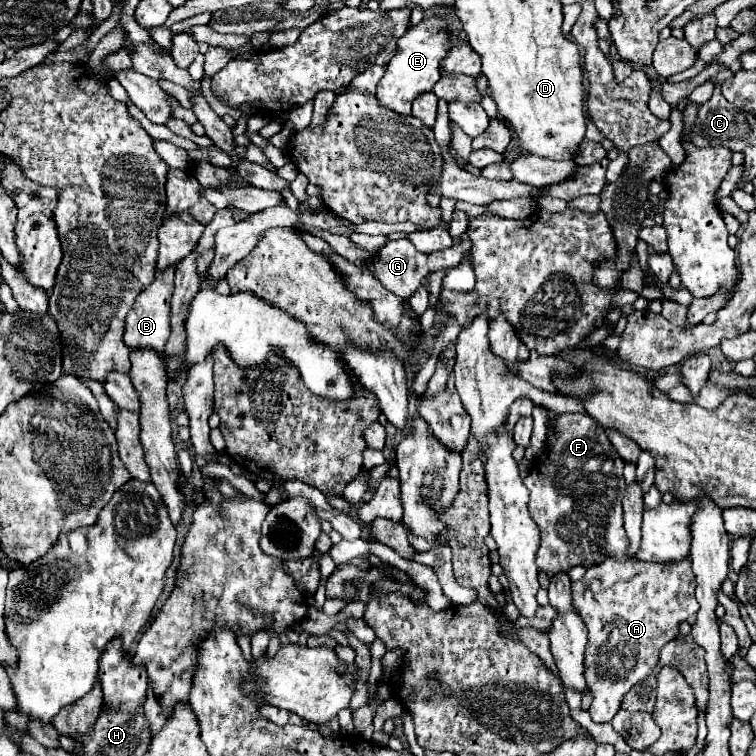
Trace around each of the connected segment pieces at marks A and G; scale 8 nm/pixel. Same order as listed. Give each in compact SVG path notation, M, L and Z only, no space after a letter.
M690 557L682 563L642 563L642 561L628 561L618 563L614 559L606 559L604 563L592 565L584 579L572 583L572 601L576 611L582 615L588 627L588 645L584 653L584 675L586 675L586 693L592 695L590 715L592 721L610 723L624 695L630 691L632 685L646 679L652 669L658 665L660 649L678 637L678 625L688 617L696 615L698 601L694 597L696 579L690 567Z
M462 237L460 243L454 243L450 249L444 249L444 251L438 251L438 253L420 253L416 251L416 247L410 243L410 239L398 239L398 241L388 241L382 251L378 251L376 255L372 255L372 263L370 263L370 271L372 275L392 293L396 293L398 297L404 297L408 299L420 285L422 285L422 279L432 273L432 271L438 271L438 269L446 269L444 265L448 267L454 267L456 263L460 263L462 255L468 253L472 247L470 239Z

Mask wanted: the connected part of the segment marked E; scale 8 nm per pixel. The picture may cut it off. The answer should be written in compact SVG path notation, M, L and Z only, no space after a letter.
M436 17L424 19L414 27L408 27L408 31L398 39L396 55L386 65L384 77L378 81L376 97L382 107L388 107L400 115L412 115L412 101L420 97L422 93L432 91L434 83L438 81L438 65L444 59L446 51L450 49L450 29L448 23Z

